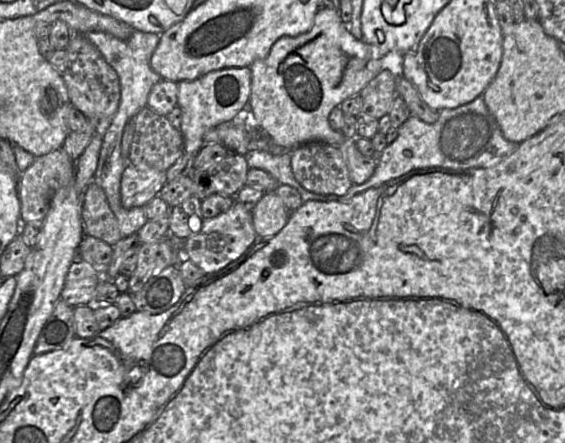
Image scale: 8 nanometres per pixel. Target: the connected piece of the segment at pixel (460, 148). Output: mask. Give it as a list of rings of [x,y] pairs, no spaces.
[[[483,95],[457,108],[442,109],[438,120],[433,124],[410,115],[399,127],[396,140],[381,152],[372,177],[363,184],[353,184],[345,195],[339,196],[338,200],[344,199],[344,202],[347,202],[359,193],[382,186],[418,169],[470,169],[495,165],[510,155],[519,144],[503,136],[484,102]]]

